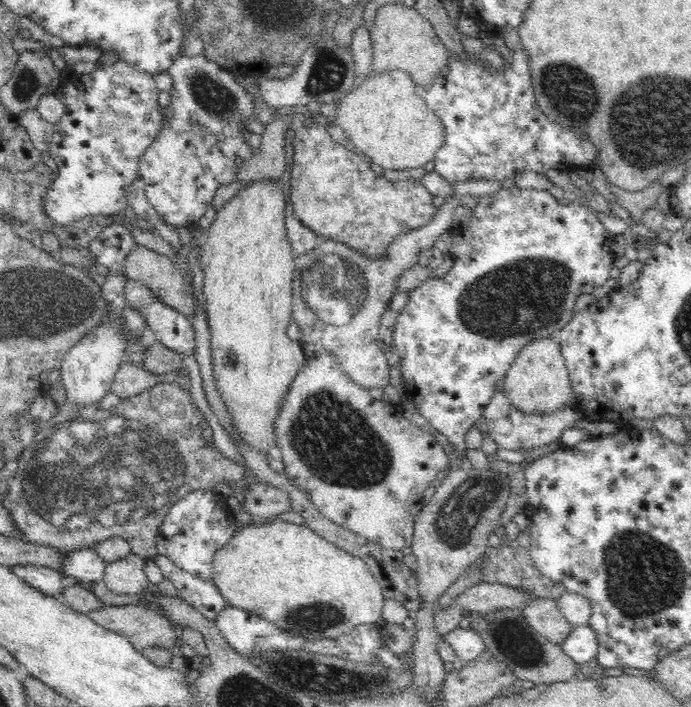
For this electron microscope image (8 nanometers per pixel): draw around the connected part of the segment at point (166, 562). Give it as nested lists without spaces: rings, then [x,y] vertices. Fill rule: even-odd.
[[[158,554],[153,560],[163,571],[163,577],[173,582],[177,596],[192,605],[204,618],[215,621],[216,616],[228,605],[211,580],[204,580],[178,569],[165,554]]]

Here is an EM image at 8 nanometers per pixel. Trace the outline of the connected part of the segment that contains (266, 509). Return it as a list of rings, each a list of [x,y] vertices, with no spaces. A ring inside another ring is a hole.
[[[258,482],[246,492],[243,510],[258,520],[261,517],[269,518],[292,509],[288,493],[274,485]]]

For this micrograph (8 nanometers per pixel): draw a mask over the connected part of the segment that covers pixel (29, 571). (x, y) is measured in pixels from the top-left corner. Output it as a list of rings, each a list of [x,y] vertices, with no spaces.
[[[39,565],[18,566],[12,568],[14,574],[27,582],[32,588],[59,598],[62,590],[66,587],[63,575],[56,570]]]

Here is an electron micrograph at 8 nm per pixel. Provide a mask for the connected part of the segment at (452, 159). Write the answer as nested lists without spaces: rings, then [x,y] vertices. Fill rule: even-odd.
[[[513,38],[510,44],[514,48],[514,54],[512,62],[505,61],[504,72],[495,68],[496,72],[492,75],[477,64],[477,58],[470,56],[465,61],[448,60],[446,68],[434,80],[433,86],[424,90],[424,100],[440,117],[446,131],[444,146],[441,146],[433,160],[435,171],[450,183],[480,179],[496,180],[502,183],[507,179],[513,180],[516,175],[526,169],[542,174],[549,168],[558,168],[570,173],[580,167],[595,166],[597,152],[594,145],[587,140],[587,136],[580,138],[575,132],[564,130],[559,124],[550,122],[538,108],[527,52]]]

